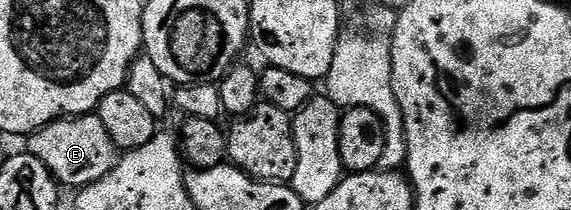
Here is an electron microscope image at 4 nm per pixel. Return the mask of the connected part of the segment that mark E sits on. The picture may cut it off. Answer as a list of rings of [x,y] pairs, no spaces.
[[[88,113],[64,117],[46,123],[39,131],[26,136],[26,154],[37,157],[49,169],[59,185],[67,189],[82,189],[93,181],[101,181],[115,167],[117,148],[109,137],[105,125],[101,125],[98,114]]]

